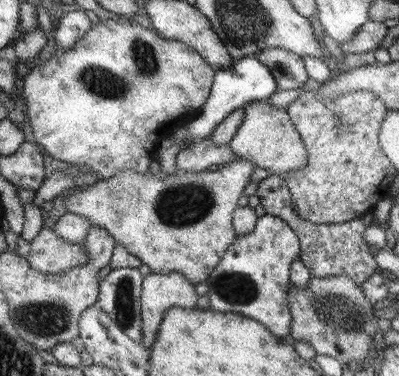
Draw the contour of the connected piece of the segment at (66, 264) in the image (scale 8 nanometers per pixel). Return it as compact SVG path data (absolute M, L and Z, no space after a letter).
M44 226L30 242L27 262L39 272L57 274L86 264L88 255L81 244L68 243L54 229Z

